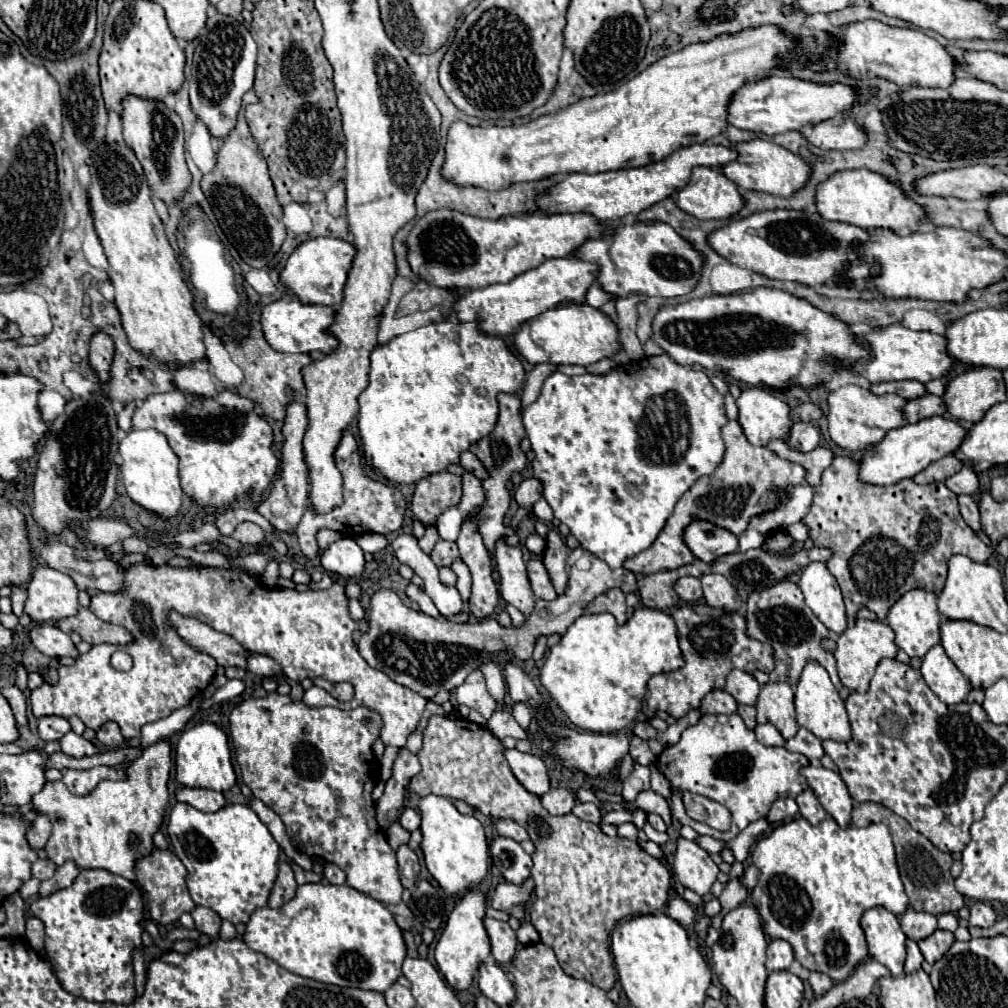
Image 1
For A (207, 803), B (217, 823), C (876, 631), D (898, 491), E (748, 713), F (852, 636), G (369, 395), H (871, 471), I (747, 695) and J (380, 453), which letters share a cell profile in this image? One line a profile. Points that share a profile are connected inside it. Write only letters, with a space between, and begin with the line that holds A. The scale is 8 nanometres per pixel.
A
B
C F
D
E
G J
H
I

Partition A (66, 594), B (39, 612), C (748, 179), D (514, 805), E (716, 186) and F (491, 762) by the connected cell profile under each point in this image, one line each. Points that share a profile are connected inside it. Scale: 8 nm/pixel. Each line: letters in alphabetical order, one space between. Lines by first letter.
A B
C
D F
E

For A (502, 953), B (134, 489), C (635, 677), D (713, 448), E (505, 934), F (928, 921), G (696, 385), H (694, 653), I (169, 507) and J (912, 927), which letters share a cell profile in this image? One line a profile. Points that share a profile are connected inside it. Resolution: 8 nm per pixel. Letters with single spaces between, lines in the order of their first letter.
A E
B I
C
D G
F J
H

